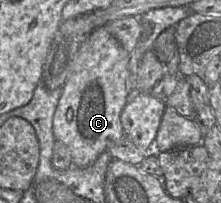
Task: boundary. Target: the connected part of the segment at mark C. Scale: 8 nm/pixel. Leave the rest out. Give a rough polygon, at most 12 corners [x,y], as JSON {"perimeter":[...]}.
{"perimeter":[[104,26],[79,48],[53,117],[72,166],[124,136],[129,52]]}

